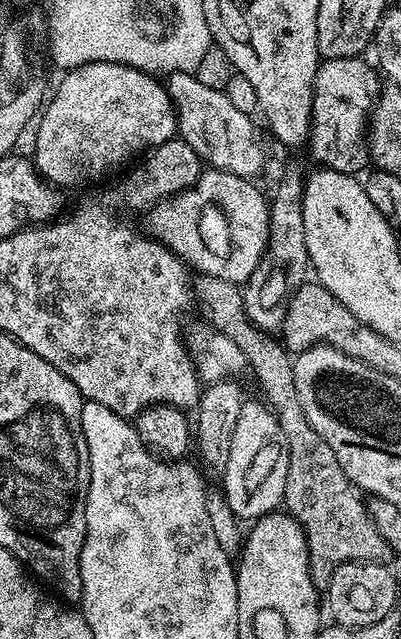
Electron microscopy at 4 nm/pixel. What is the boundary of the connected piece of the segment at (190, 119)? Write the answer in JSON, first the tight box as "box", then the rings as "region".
{"box":[167,72,265,180],"region":[[[170,72],[167,76],[169,96],[177,111],[177,131],[180,139],[185,140],[195,150],[208,167],[218,168],[231,174],[239,174],[244,180],[253,180],[265,164],[265,152],[257,137],[253,116],[243,114],[224,92],[203,86],[192,72]]]}

